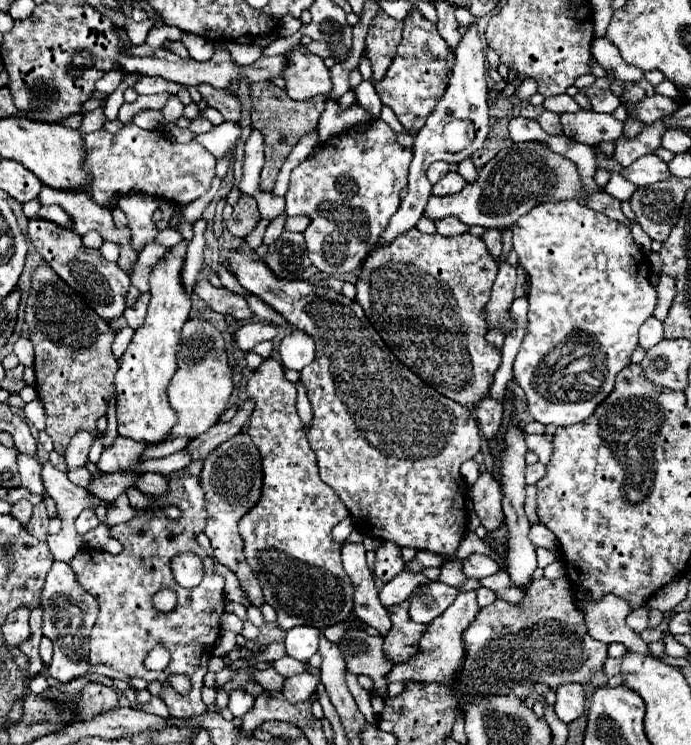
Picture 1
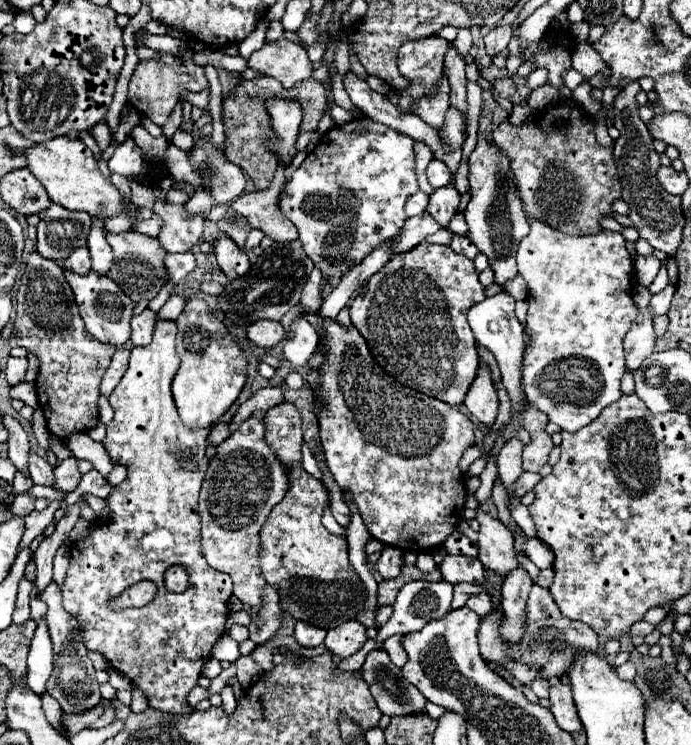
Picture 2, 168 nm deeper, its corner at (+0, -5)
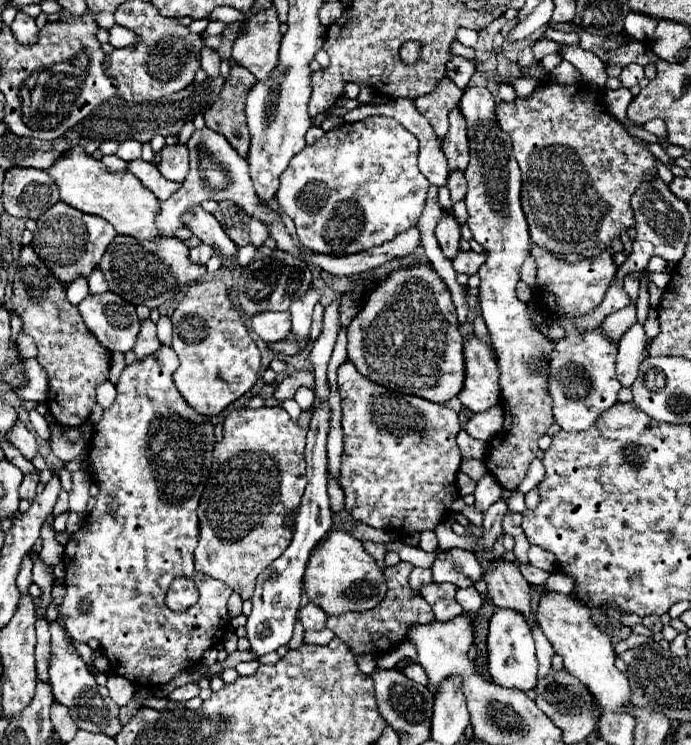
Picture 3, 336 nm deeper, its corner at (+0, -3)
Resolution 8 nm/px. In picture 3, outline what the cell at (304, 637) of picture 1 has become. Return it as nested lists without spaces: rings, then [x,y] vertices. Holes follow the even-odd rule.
[[[309,602],[305,608],[299,610],[299,620],[305,630],[323,630],[327,616],[319,608],[315,608],[315,604]]]

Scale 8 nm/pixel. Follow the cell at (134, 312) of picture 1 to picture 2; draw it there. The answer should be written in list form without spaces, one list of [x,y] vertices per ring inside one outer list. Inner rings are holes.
[[[149,308],[143,314],[133,316],[133,320],[131,320],[131,328],[133,328],[131,342],[135,346],[147,346],[151,342],[151,338],[153,338],[155,324],[157,324],[157,314],[151,312]]]

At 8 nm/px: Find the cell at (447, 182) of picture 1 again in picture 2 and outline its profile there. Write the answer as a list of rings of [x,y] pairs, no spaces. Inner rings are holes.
[[[443,186],[431,194],[427,212],[437,220],[441,228],[449,228],[449,222],[455,216],[457,206],[459,206],[459,192],[453,186]]]

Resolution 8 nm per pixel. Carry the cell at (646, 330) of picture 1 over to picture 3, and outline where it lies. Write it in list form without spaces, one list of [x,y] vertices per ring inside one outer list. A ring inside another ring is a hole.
[[[635,322],[619,340],[617,354],[617,378],[623,386],[631,386],[637,378],[637,368],[645,360],[647,334],[641,322]]]

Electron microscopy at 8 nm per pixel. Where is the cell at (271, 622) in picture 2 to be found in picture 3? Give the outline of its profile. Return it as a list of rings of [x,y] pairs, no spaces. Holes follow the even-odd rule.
[[[335,298],[325,308],[323,330],[321,330],[319,338],[313,340],[313,348],[309,352],[309,362],[311,362],[313,374],[315,374],[315,388],[313,388],[315,402],[311,406],[311,422],[309,422],[307,446],[305,446],[309,484],[301,498],[297,524],[295,524],[295,532],[293,532],[293,540],[291,540],[289,548],[257,576],[257,588],[251,598],[253,610],[245,624],[247,638],[251,642],[251,650],[257,656],[273,652],[279,646],[289,642],[289,638],[293,634],[293,624],[297,620],[297,610],[299,610],[299,600],[301,600],[301,580],[303,580],[309,552],[315,546],[315,542],[319,542],[319,538],[323,538],[323,534],[333,524],[329,494],[327,494],[327,434],[329,434],[329,418],[331,418],[331,408],[329,408],[331,388],[327,384],[327,364],[331,360],[331,352],[333,352],[337,330],[339,330],[339,312],[341,312],[341,298]]]

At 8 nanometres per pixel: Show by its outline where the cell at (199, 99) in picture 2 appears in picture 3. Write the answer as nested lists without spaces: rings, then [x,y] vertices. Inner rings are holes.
[[[205,46],[201,51],[201,68],[207,72],[209,78],[217,78],[219,66],[221,66],[219,54],[215,50],[211,50],[211,48]]]

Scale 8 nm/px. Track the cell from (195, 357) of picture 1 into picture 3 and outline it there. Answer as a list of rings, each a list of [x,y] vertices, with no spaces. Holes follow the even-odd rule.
[[[197,280],[175,308],[171,322],[171,346],[181,360],[173,374],[179,394],[197,414],[221,414],[255,384],[257,370],[261,366],[257,344],[249,336],[239,312],[233,308],[225,284],[221,280]]]

